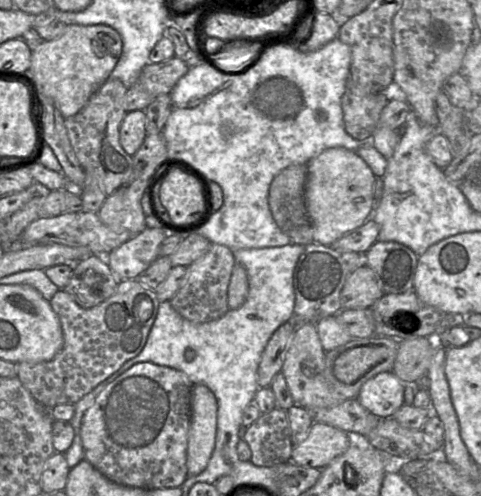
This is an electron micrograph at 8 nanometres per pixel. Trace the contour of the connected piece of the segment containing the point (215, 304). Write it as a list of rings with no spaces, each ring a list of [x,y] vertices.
[[[211,243],[205,254],[187,266],[183,284],[170,303],[185,319],[205,323],[222,317],[228,310],[228,286],[234,265],[236,264],[233,251],[222,244]]]

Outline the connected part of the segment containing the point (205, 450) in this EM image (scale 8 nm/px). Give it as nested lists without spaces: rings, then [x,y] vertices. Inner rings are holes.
[[[204,384],[193,385],[186,461],[188,477],[200,474],[208,465],[215,447],[217,410],[214,393]]]

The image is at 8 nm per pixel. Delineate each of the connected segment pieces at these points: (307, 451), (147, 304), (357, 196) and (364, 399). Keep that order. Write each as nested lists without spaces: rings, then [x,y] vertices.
[[[314,422],[305,438],[292,449],[290,461],[322,470],[350,446],[349,435],[331,425]]]
[[[137,279],[120,280],[111,297],[91,308],[79,306],[64,289],[59,289],[49,302],[61,322],[62,349],[49,361],[15,363],[23,386],[49,409],[60,404],[75,405],[126,361],[136,357],[145,346],[160,304],[156,292]]]
[[[343,147],[324,150],[307,163],[305,202],[313,226],[313,242],[325,246],[362,226],[372,215],[375,175],[366,162]]]
[[[381,372],[367,380],[357,396],[359,403],[380,418],[392,418],[404,405],[405,384],[392,372]]]

